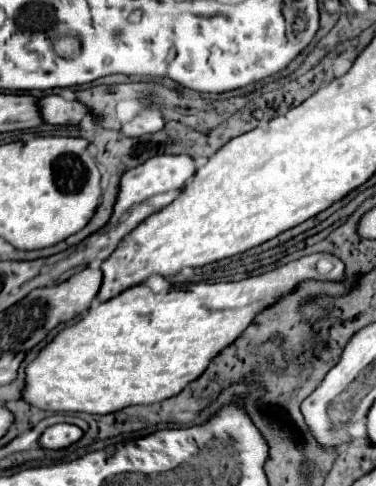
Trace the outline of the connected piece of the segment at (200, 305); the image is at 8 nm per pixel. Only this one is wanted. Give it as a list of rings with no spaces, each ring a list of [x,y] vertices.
[[[315,252],[271,272],[249,276],[241,282],[198,282],[192,283],[191,288],[175,288],[159,294],[151,292],[147,284],[137,284],[103,304],[91,306],[77,322],[59,330],[59,334],[43,346],[37,358],[25,368],[25,388],[21,392],[21,400],[39,410],[51,412],[111,414],[131,404],[155,404],[171,398],[191,380],[201,376],[211,358],[229,346],[259,310],[277,302],[283,294],[291,292],[307,278],[341,280],[343,270],[343,260],[335,254]]]

